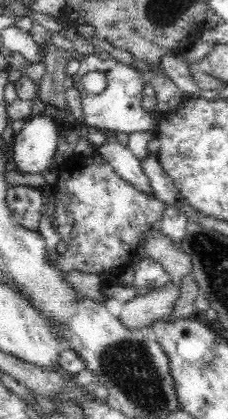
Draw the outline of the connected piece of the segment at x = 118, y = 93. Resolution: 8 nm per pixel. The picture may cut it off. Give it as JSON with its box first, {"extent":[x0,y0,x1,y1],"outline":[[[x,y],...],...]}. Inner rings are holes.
{"extent":[73,53,157,134],"outline":[[[96,53],[84,57],[80,61],[79,70],[73,75],[73,87],[79,91],[81,97],[81,107],[84,113],[83,125],[88,128],[99,128],[111,134],[113,131],[122,131],[122,133],[136,134],[140,131],[154,130],[157,127],[157,119],[151,116],[151,113],[142,108],[140,97],[142,97],[142,78],[136,69],[122,65],[114,58],[110,57],[106,61],[100,61]],[[90,71],[100,71],[104,73],[107,79],[106,89],[98,95],[86,93],[80,85],[80,79],[90,73]]]}

